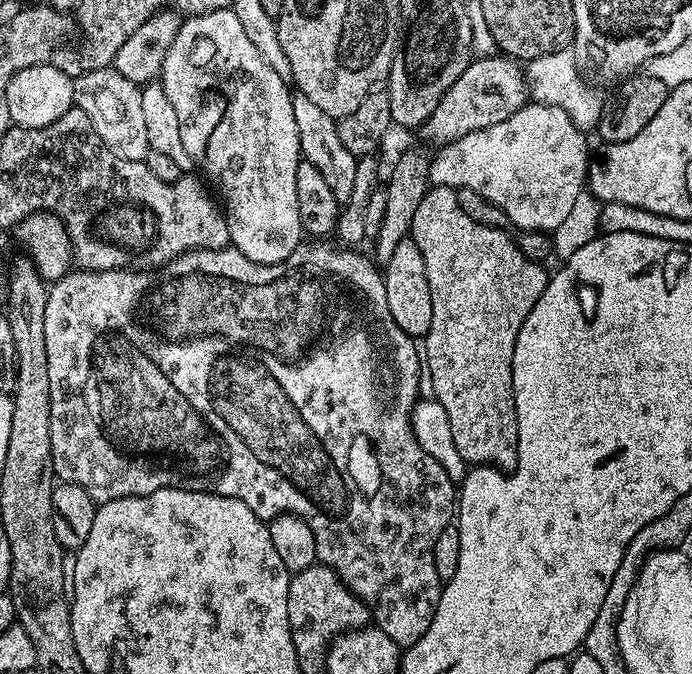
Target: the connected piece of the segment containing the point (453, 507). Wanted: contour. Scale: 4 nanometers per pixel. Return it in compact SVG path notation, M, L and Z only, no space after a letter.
M332 242L301 243L290 258L277 264L250 262L246 254L229 246L183 252L168 264L151 270L111 268L101 272L65 272L61 280L49 287L46 302L52 470L63 483L82 486L82 490L101 505L118 498L181 487L180 467L188 452L188 440L208 440L204 444L204 456L212 460L216 473L194 477L191 491L211 490L218 496L238 498L238 502L246 502L257 518L265 522L285 514L302 518L302 522L314 530L317 561L334 570L340 581L368 605L375 627L390 634L401 649L407 650L426 634L440 601L442 582L438 570L434 570L434 542L438 542L438 534L453 523L458 508L458 488L440 463L418 446L412 433L412 410L420 396L422 356L417 341L400 329L386 306L383 275L371 259L368 261L356 253L359 251L328 243Z

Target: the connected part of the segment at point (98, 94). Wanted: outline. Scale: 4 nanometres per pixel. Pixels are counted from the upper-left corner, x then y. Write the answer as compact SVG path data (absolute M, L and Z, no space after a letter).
M112 67L90 70L72 82L72 103L81 108L94 126L98 138L118 158L147 161L150 151L146 121L142 115L141 85L135 84Z

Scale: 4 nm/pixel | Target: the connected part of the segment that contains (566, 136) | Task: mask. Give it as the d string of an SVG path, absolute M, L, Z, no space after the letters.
M529 102L495 126L474 130L474 134L466 134L466 138L458 138L458 142L443 145L437 151L440 153L431 157L428 178L433 185L465 188L474 190L474 194L482 194L482 198L498 206L507 223L513 224L520 232L552 234L569 217L574 202L585 191L590 163L587 138L586 132L579 129L569 114L558 106Z

